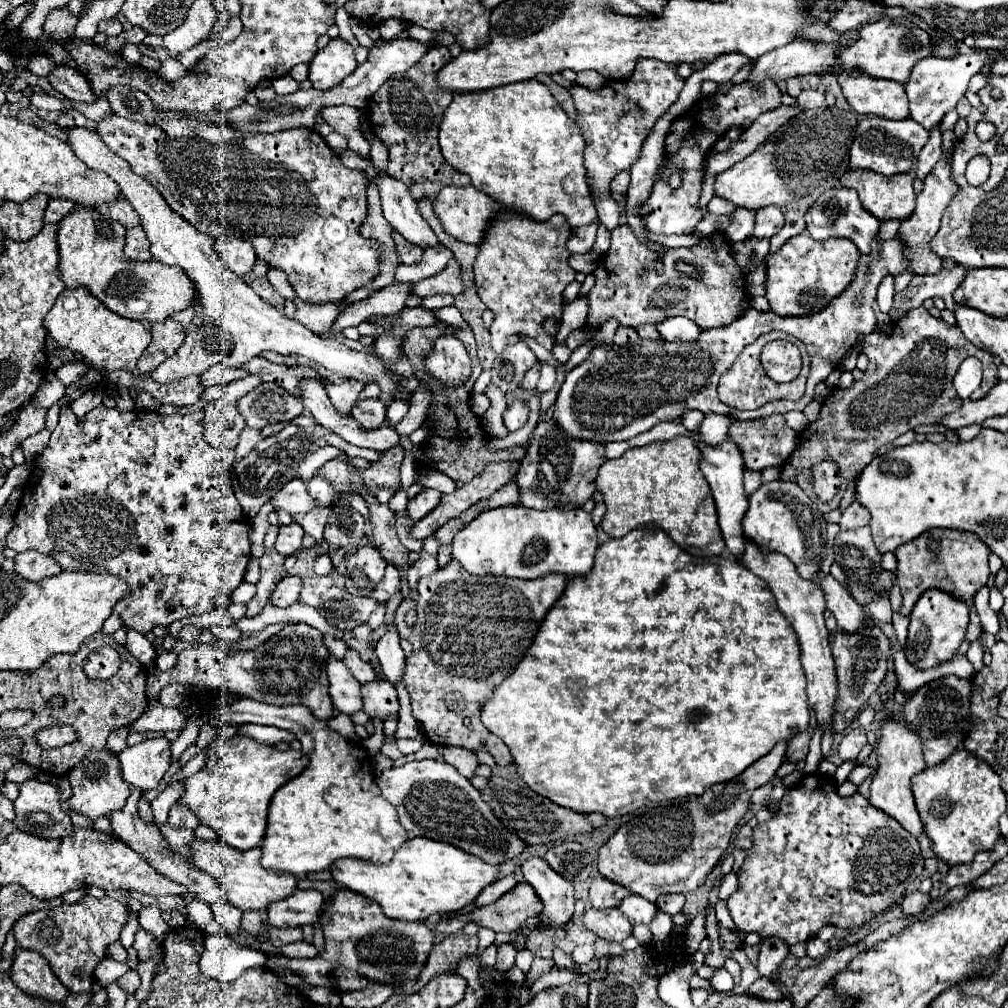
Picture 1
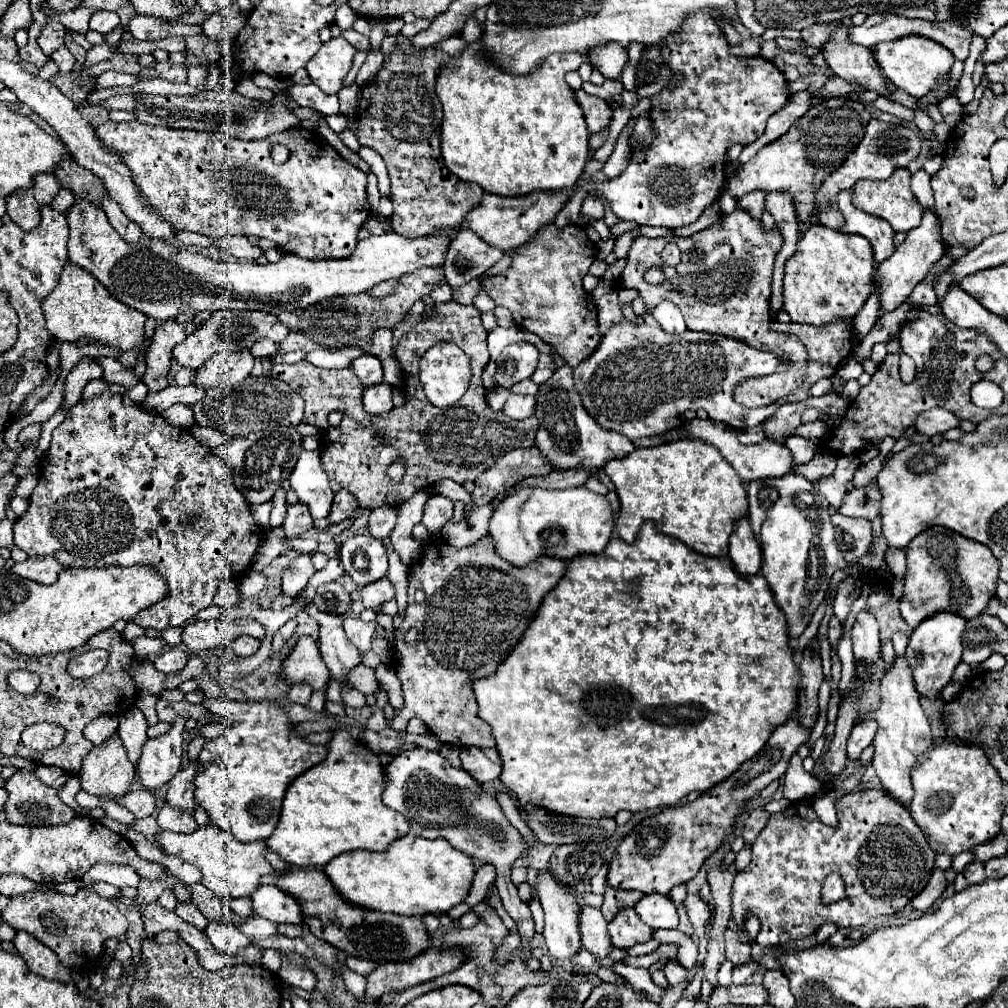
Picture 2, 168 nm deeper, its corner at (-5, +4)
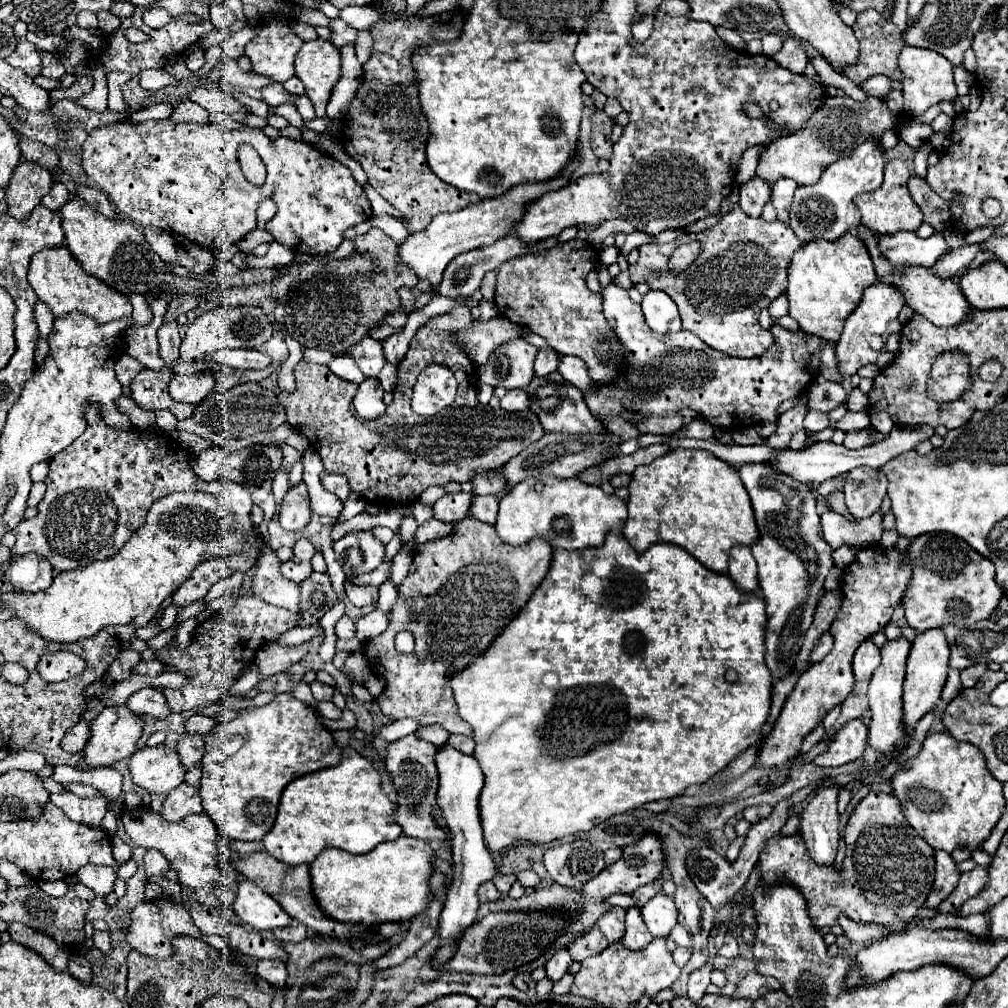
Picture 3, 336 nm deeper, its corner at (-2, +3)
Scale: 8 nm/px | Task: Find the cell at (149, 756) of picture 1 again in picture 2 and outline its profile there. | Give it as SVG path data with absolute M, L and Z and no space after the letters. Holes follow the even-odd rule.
M183 717L175 721L175 725L157 739L147 739L143 745L143 753L137 761L137 775L143 787L157 789L165 785L181 767L183 753Z

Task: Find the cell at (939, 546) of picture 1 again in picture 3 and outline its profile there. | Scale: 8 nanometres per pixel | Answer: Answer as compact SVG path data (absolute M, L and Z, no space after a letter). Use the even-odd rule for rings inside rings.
M922 534L912 540L908 546L908 558L912 560L914 574L908 584L908 590L904 594L904 608L906 608L906 620L912 628L924 632L930 628L940 628L944 624L954 624L954 626L972 626L978 620L986 620L992 616L996 610L1002 590L994 580L994 564L978 554L972 546L968 546L962 538L952 536L952 534Z

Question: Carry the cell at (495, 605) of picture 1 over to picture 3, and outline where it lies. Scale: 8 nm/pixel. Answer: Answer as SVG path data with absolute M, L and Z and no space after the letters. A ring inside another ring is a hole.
M472 516L456 522L454 532L442 540L426 542L414 548L414 562L410 566L408 576L398 588L398 600L390 610L390 624L388 628L366 642L364 654L368 658L370 670L374 668L380 676L388 680L386 690L380 694L378 704L382 712L392 720L402 718L416 718L422 726L428 726L432 722L446 728L450 734L464 734L472 736L472 726L468 726L456 710L456 704L440 704L442 696L446 692L446 686L450 684L450 674L456 670L462 670L474 656L482 654L492 640L502 632L502 628L524 608L532 592L538 588L538 584L544 580L544 576L550 570L552 562L552 546L544 542L544 538L534 538L534 542L526 542L524 546L508 546L502 542L494 530L494 526L484 524ZM410 596L424 596L426 608L418 622L408 620L408 610L402 600ZM402 630L408 630L414 634L414 652L412 654L400 654L394 646L394 636Z

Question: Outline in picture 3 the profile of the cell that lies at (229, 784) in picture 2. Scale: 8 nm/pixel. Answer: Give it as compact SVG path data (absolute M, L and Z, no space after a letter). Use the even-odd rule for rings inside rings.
M278 694L276 700L262 708L246 708L236 720L226 724L216 724L206 736L206 752L202 758L202 778L200 778L200 798L204 812L212 818L218 832L232 840L256 840L260 842L264 834L274 826L280 794L298 776L332 768L340 762L342 748L332 738L332 732L320 724L320 716L296 700L292 694Z

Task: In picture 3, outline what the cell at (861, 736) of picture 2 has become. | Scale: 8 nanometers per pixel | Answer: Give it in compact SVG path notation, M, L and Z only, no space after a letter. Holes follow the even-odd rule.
M850 720L832 736L826 752L814 758L814 764L828 768L858 760L864 754L866 742L868 728L862 724L862 720Z

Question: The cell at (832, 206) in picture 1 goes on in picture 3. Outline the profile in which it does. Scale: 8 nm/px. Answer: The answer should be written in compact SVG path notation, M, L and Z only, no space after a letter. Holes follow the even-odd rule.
M896 232L892 236L876 236L880 252L892 264L910 264L910 266L934 266L942 256L950 252L944 236L936 232L930 238L918 238L914 232Z

